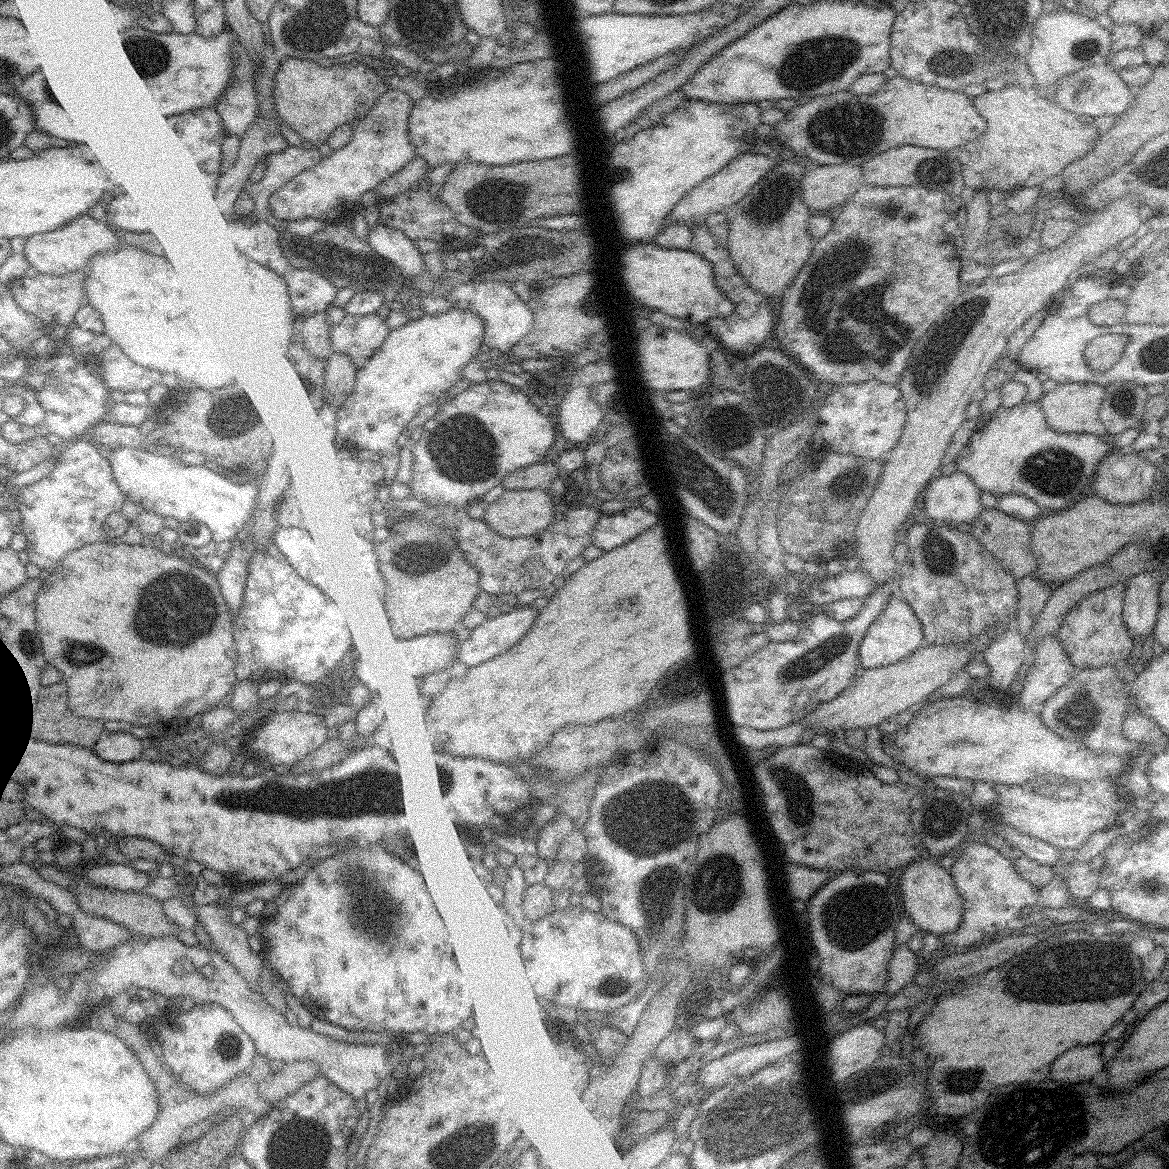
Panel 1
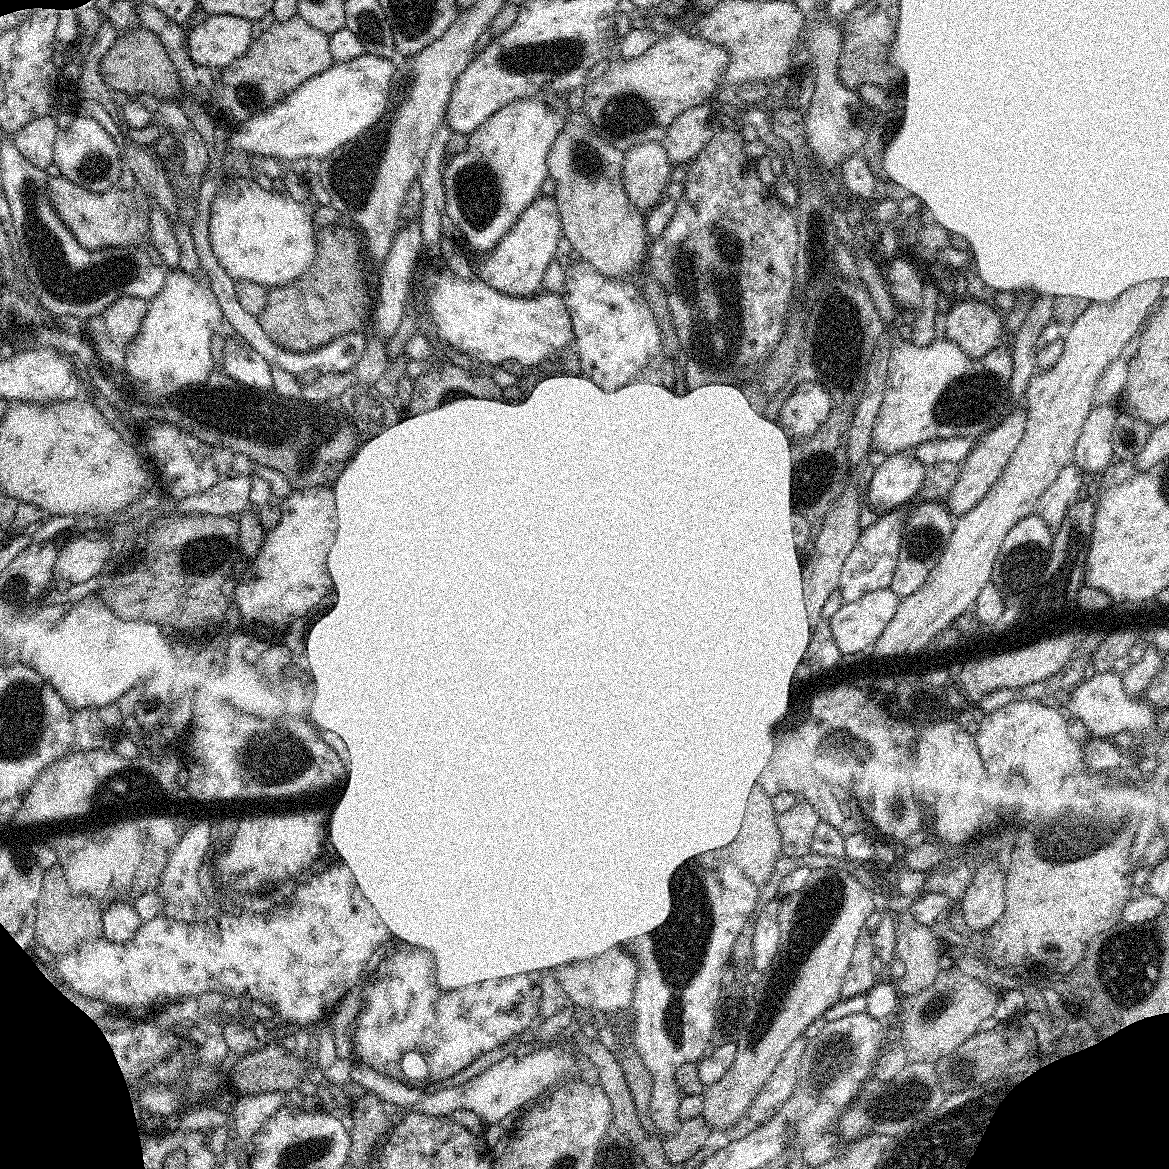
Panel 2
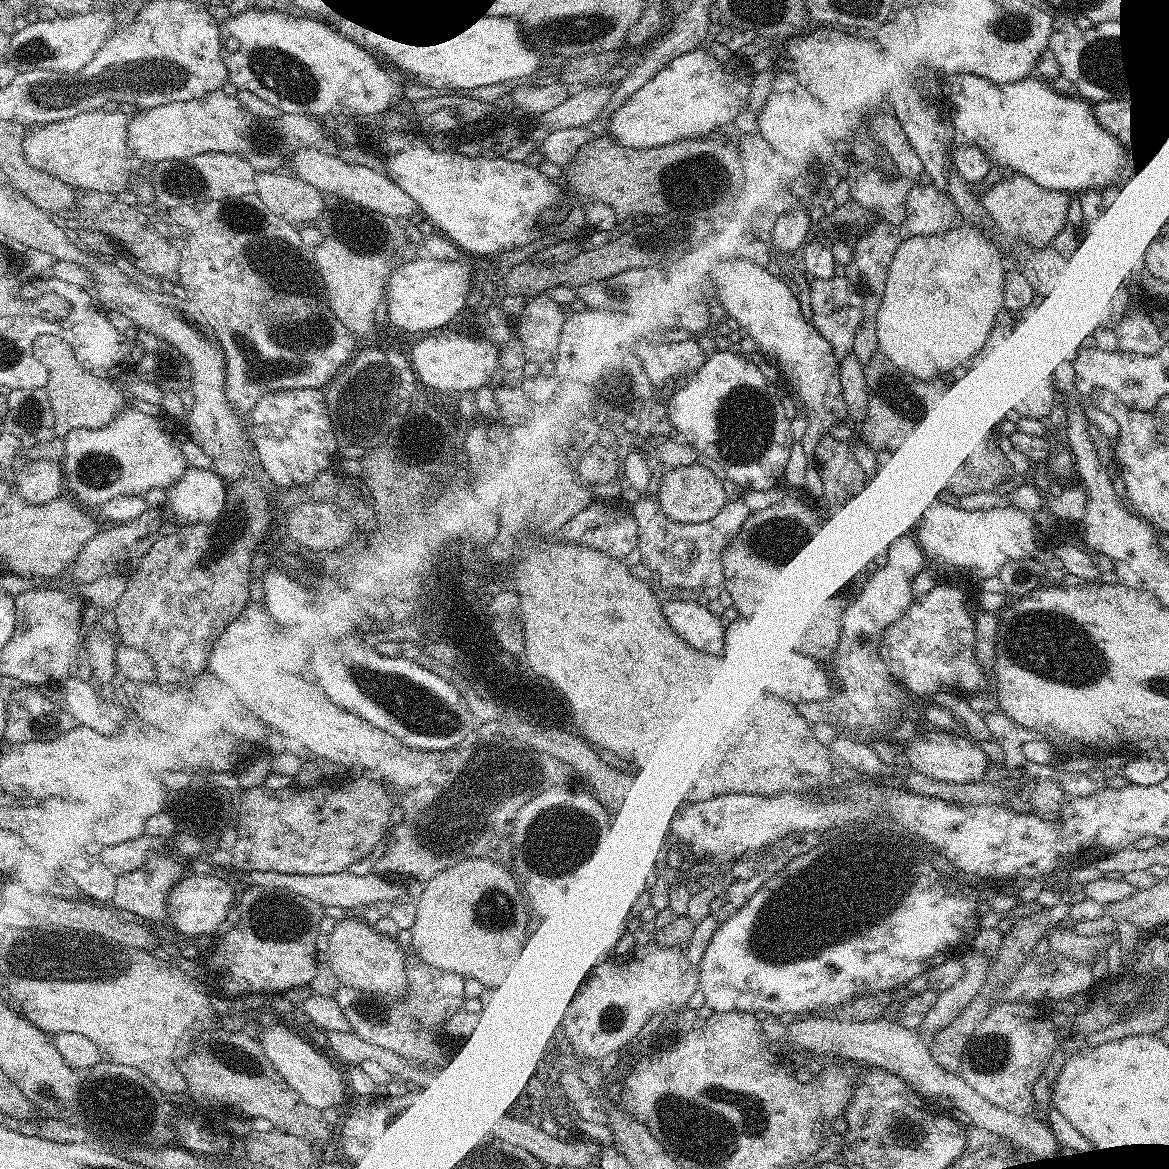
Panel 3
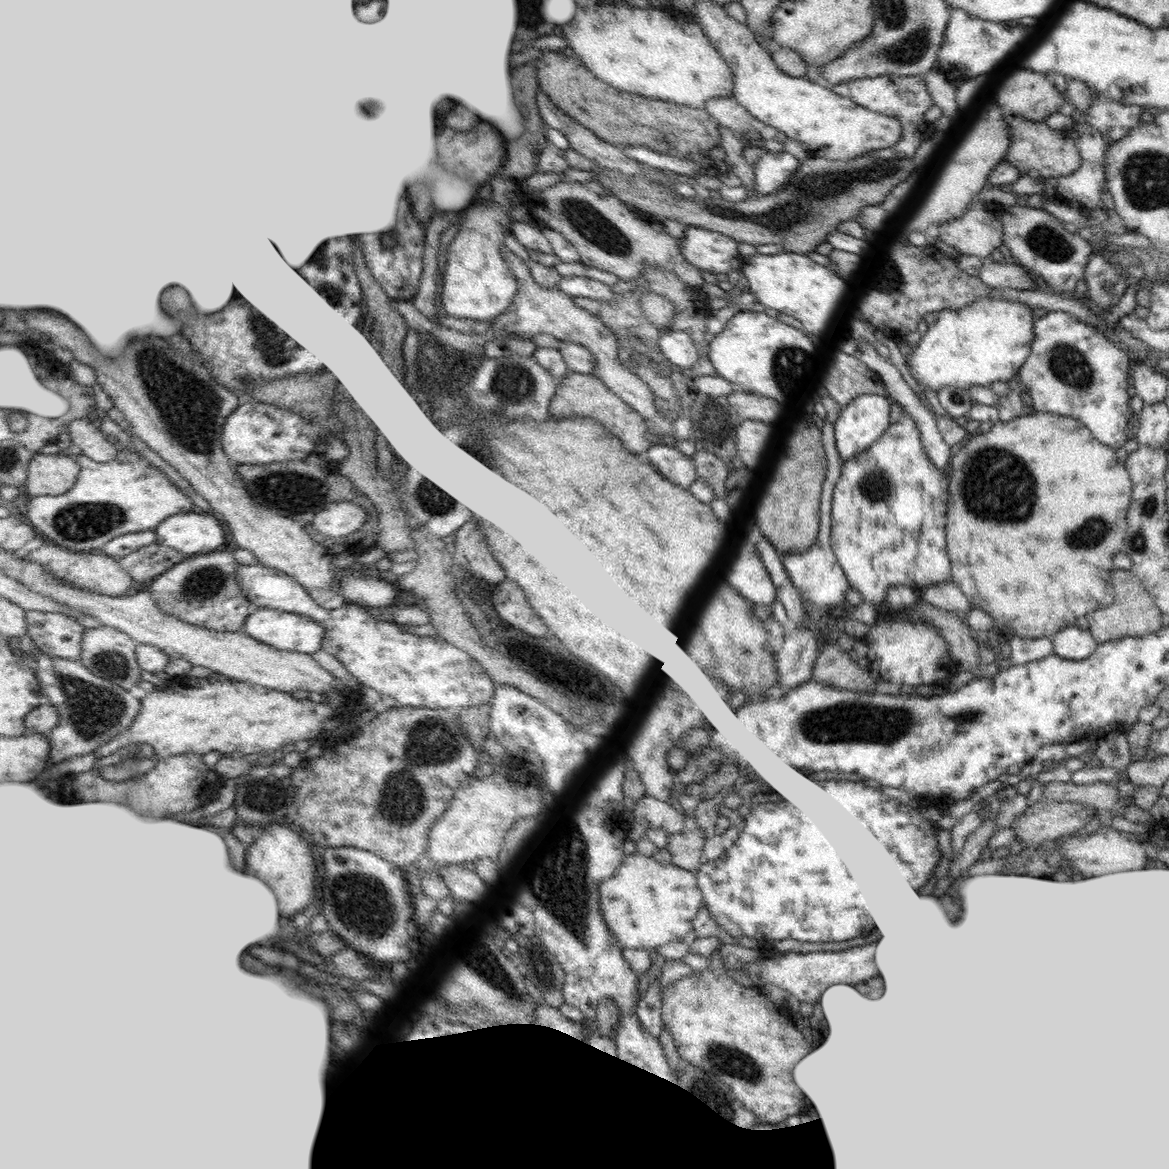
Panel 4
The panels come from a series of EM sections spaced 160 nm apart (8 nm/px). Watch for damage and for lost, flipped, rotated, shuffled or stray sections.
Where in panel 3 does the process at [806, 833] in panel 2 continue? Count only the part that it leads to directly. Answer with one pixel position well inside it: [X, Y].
[340, 890]

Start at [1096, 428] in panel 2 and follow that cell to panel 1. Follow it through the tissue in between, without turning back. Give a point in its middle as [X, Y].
[1138, 603]

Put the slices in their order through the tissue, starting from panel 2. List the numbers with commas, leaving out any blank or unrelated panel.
2, 4, 1, 3

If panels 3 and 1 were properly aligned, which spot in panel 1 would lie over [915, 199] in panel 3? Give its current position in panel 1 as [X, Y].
[262, 231]

